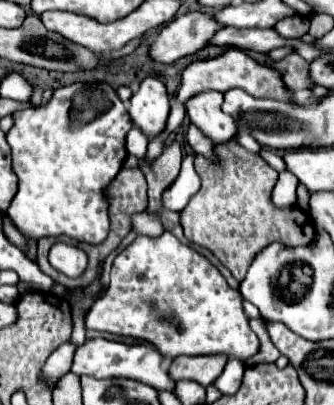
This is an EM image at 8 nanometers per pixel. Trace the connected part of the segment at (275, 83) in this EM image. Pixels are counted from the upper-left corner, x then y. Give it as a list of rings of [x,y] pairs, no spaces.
[[[238,47],[226,49],[224,53],[220,53],[212,59],[202,59],[202,61],[190,63],[182,73],[182,85],[180,85],[180,91],[178,91],[178,101],[184,103],[192,95],[208,91],[208,89],[224,93],[224,91],[234,89],[234,87],[244,89],[252,97],[268,97],[268,99],[278,99],[278,101],[286,101],[286,103],[296,103],[292,91],[284,85],[282,75],[270,63],[258,63],[254,57],[246,55]]]

